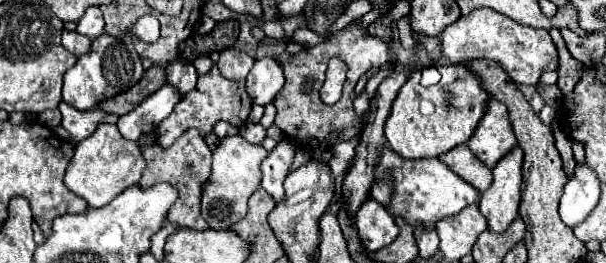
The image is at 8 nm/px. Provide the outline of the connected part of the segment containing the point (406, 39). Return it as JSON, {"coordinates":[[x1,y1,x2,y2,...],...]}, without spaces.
{"coordinates":[[409,17,401,19,401,21,397,23,397,27,399,27,399,39,401,39,401,45,403,45,405,49,415,47,415,39,413,39,413,33,411,33,411,27,409,27]]}

